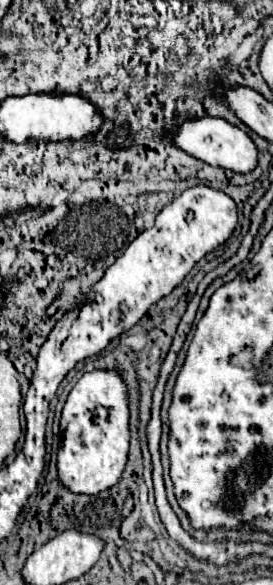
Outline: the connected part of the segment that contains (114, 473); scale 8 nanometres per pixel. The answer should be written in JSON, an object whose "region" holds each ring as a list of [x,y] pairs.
{"region":[[[93,370],[81,376],[61,412],[59,482],[75,494],[99,494],[121,478],[129,452],[127,388],[117,372]]]}

